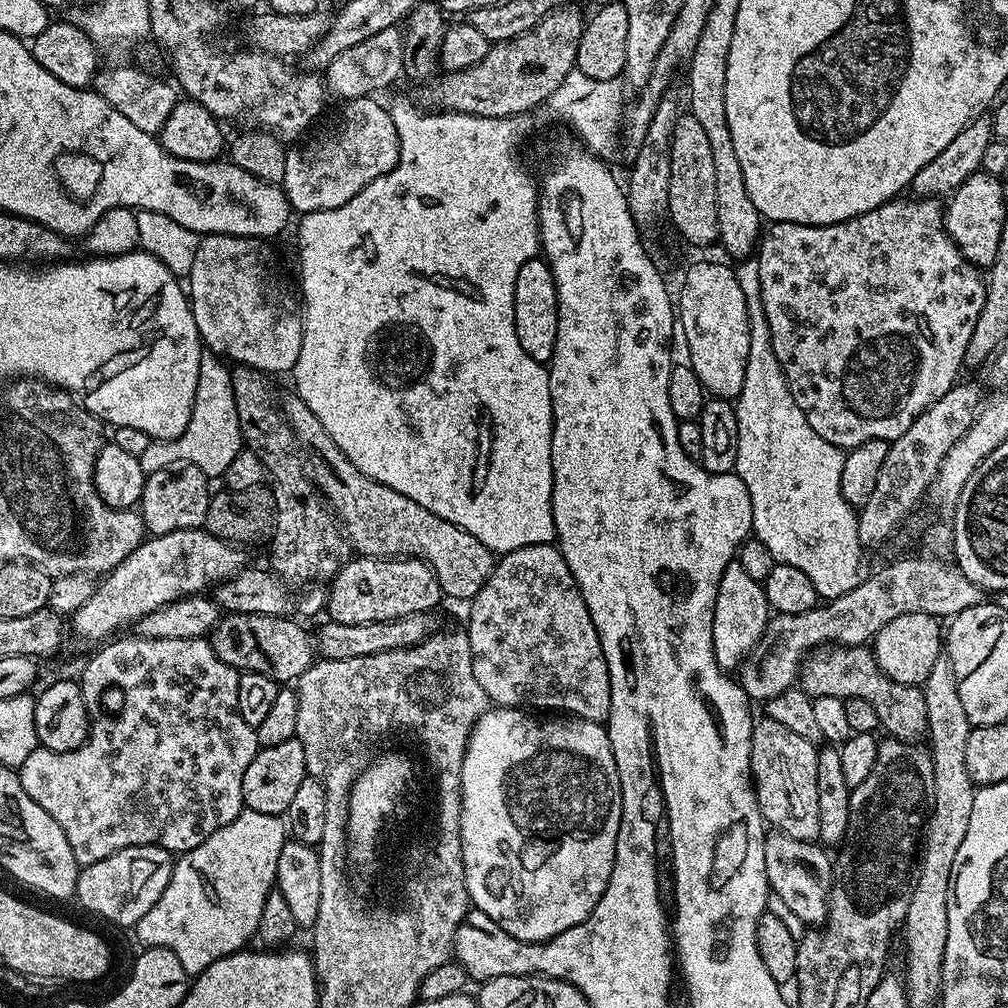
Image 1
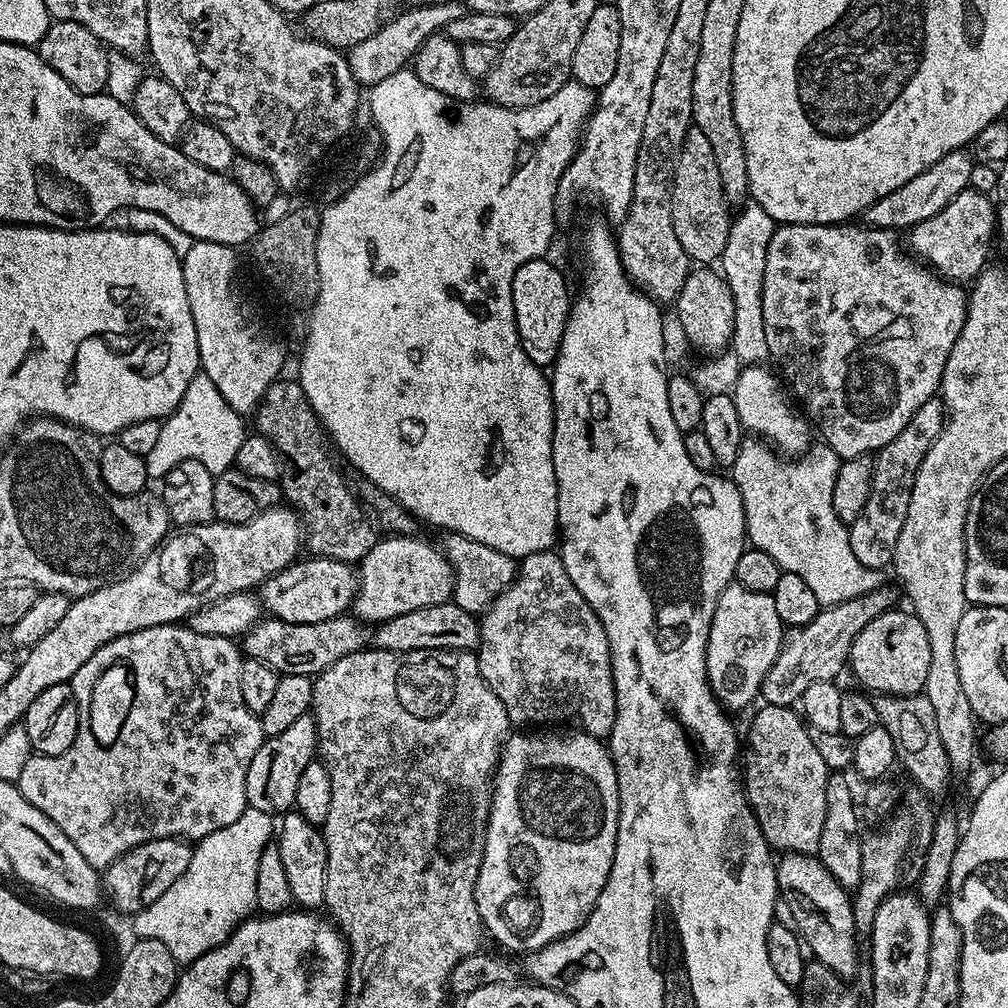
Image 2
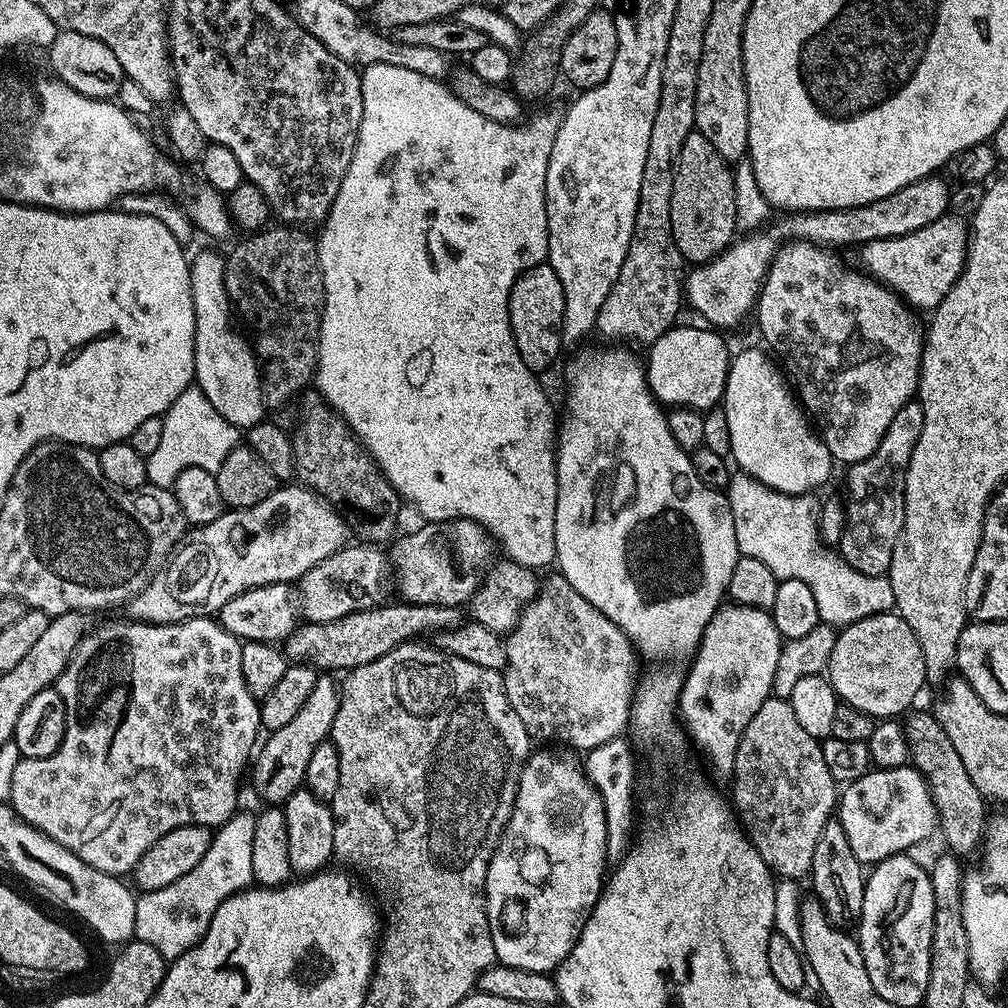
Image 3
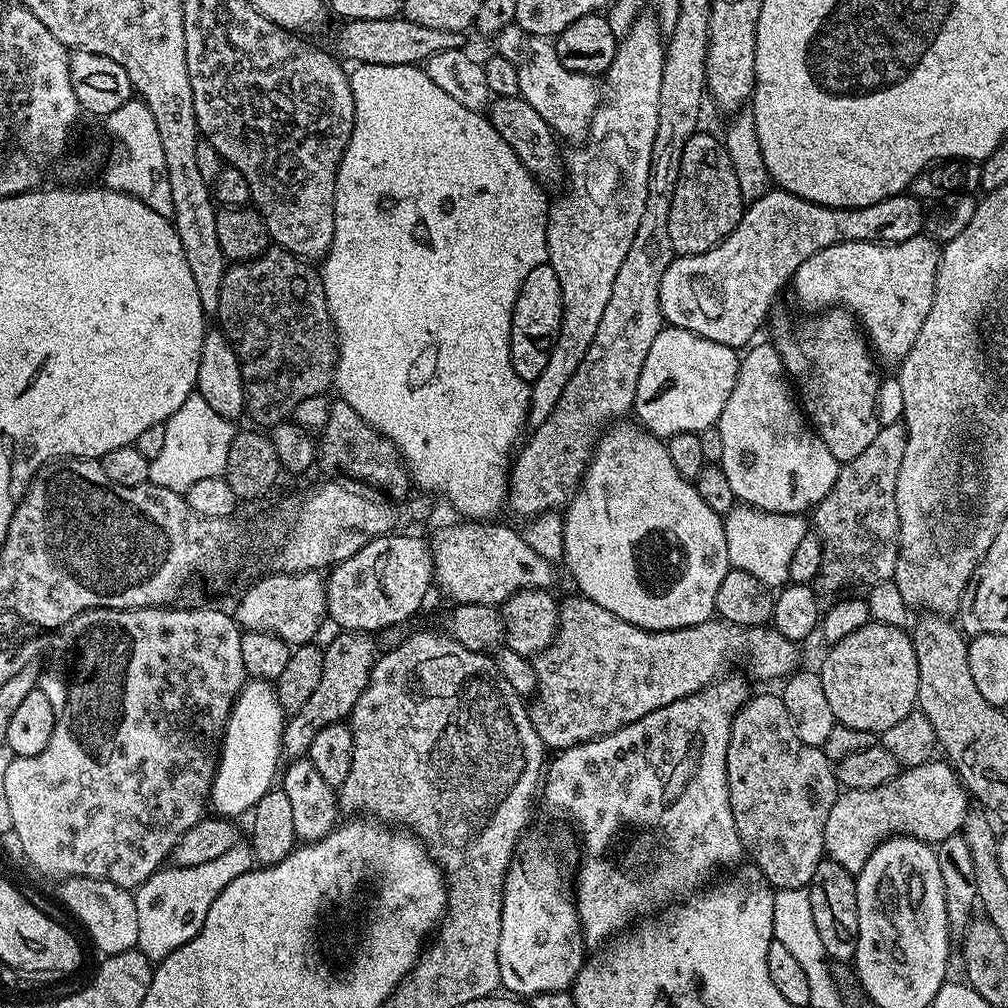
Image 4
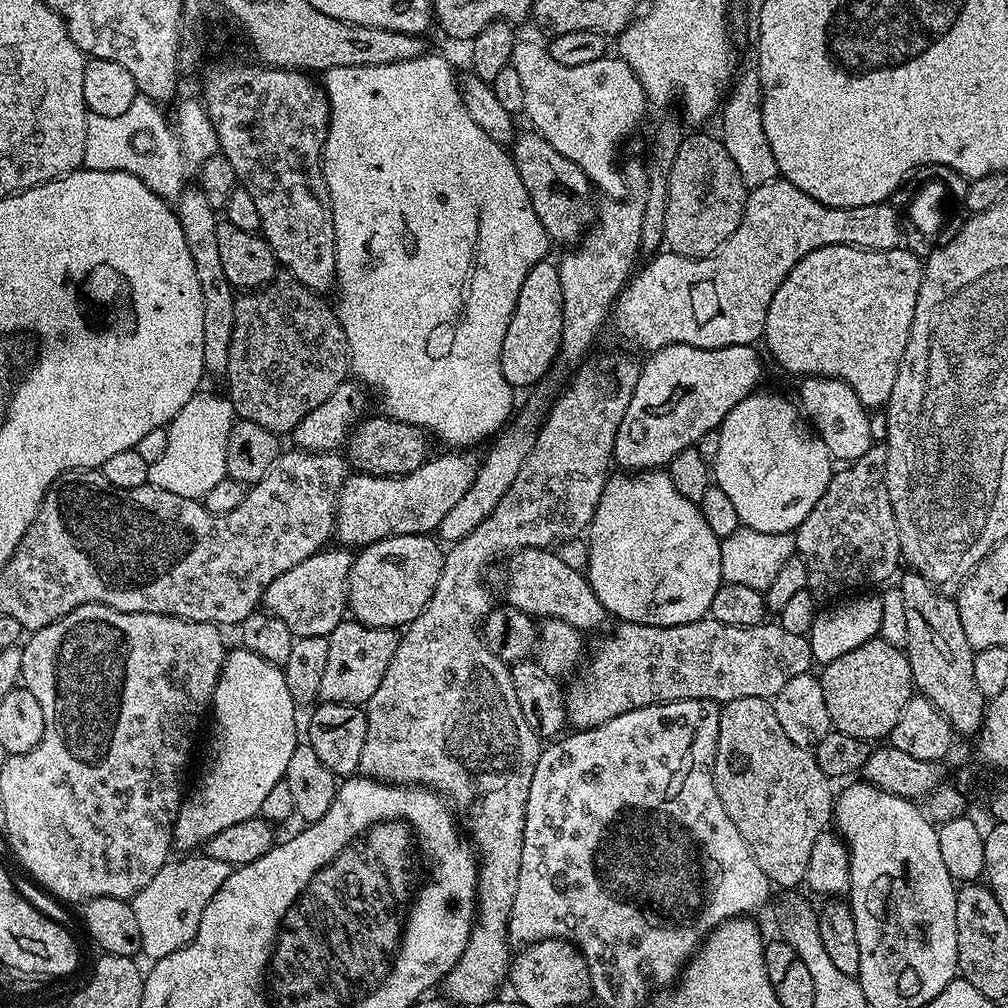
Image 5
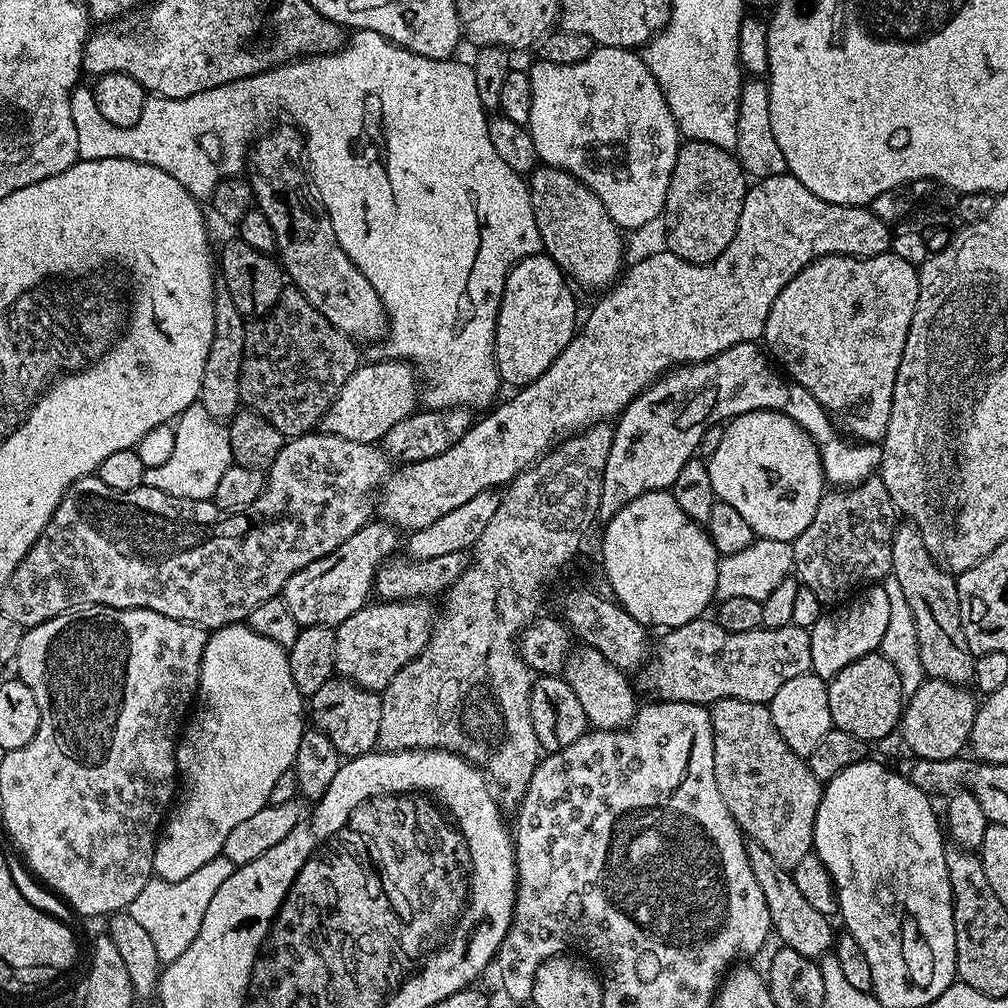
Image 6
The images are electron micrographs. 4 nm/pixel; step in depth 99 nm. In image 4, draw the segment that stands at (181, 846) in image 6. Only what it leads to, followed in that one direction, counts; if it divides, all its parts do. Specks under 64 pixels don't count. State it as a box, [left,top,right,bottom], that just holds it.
[210,682,286,818]

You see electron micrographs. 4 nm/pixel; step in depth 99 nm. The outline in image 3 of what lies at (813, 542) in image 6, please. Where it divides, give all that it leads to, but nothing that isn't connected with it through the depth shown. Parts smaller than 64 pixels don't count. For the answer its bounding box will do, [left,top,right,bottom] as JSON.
[838,402,924,576]

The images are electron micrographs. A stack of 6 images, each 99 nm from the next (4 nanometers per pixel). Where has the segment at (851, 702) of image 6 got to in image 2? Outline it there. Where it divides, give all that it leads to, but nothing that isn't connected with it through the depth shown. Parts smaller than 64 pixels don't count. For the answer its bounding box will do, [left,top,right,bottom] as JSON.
[848,610,930,696]

